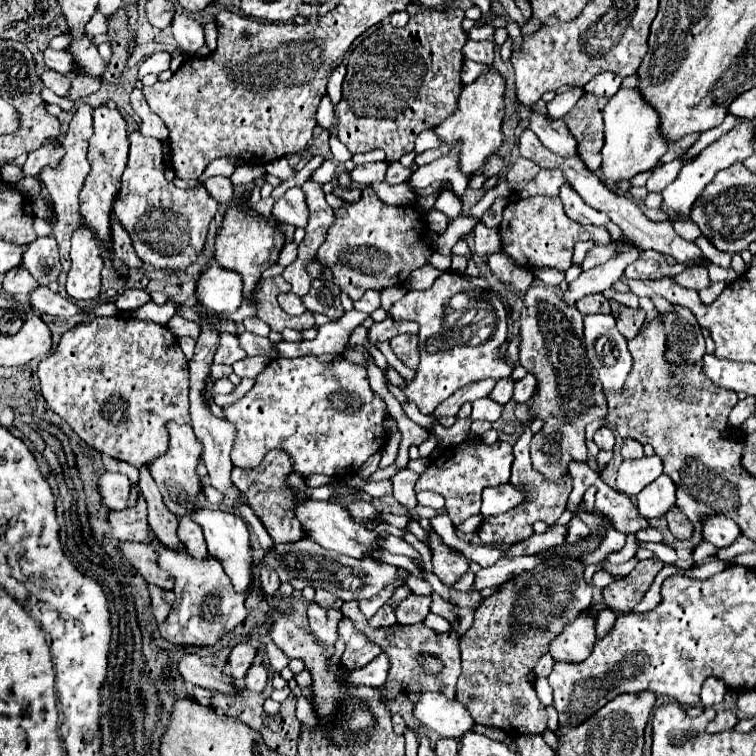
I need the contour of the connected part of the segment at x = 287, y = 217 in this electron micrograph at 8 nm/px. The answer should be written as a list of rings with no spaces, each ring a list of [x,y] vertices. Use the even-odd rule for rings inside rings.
[[[291,187],[281,199],[275,201],[273,219],[279,223],[295,225],[295,227],[307,225],[307,203],[299,187]]]

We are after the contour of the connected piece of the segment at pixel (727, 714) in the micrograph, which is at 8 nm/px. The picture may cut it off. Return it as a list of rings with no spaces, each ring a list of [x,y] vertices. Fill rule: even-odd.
[[[721,711],[717,713],[717,717],[707,725],[707,733],[723,733],[723,731],[729,731],[735,723],[739,721],[739,717],[733,713],[733,711]]]

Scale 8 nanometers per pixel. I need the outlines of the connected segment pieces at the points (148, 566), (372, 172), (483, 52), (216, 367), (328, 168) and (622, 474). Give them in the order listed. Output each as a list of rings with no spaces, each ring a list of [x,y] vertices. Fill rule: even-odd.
[[[121,543],[119,553],[129,561],[131,567],[139,571],[139,575],[147,581],[153,583],[161,589],[173,589],[173,579],[167,575],[167,571],[159,571],[155,563],[155,551],[147,547],[145,543]]]
[[[365,163],[365,165],[357,165],[351,171],[351,179],[359,185],[371,185],[375,181],[383,181],[383,175],[387,171],[387,163]]]
[[[467,41],[463,47],[465,59],[481,61],[481,63],[493,63],[493,43],[491,41]]]
[[[213,363],[210,367],[210,374],[206,383],[214,379],[216,376],[222,376],[222,378],[229,377],[231,373],[233,373],[232,366]]]
[[[325,159],[321,167],[317,167],[313,173],[311,173],[311,181],[317,181],[317,183],[327,183],[331,179],[335,179],[335,167],[337,163],[331,161],[331,159]]]
[[[659,455],[643,459],[625,459],[617,473],[617,489],[629,497],[635,497],[645,485],[655,481],[663,473],[663,461]]]

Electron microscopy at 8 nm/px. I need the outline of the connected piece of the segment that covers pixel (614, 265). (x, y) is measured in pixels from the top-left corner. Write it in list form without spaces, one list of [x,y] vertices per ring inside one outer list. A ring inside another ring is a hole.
[[[631,245],[631,247],[627,247],[627,251],[619,251],[619,255],[615,259],[611,259],[603,265],[597,265],[589,271],[583,271],[573,283],[569,283],[569,289],[563,293],[565,305],[573,307],[581,297],[609,289],[615,281],[619,281],[625,267],[639,257],[639,253],[641,251],[635,245]]]

